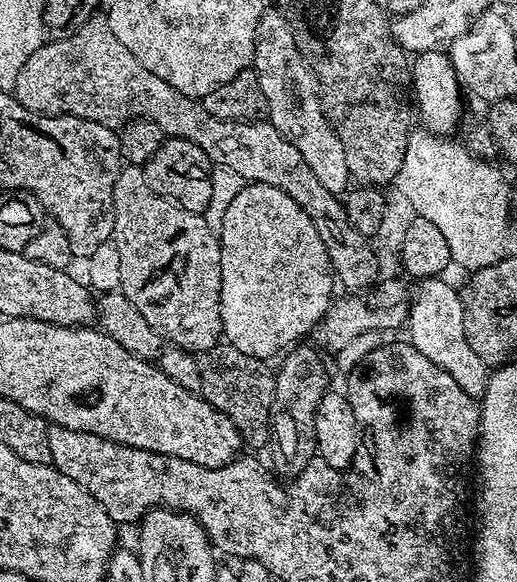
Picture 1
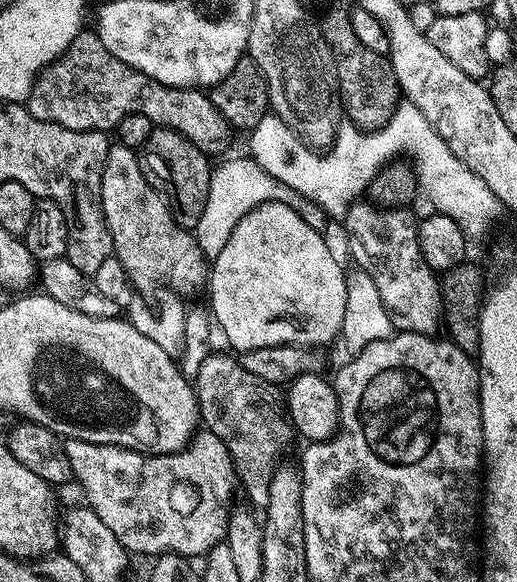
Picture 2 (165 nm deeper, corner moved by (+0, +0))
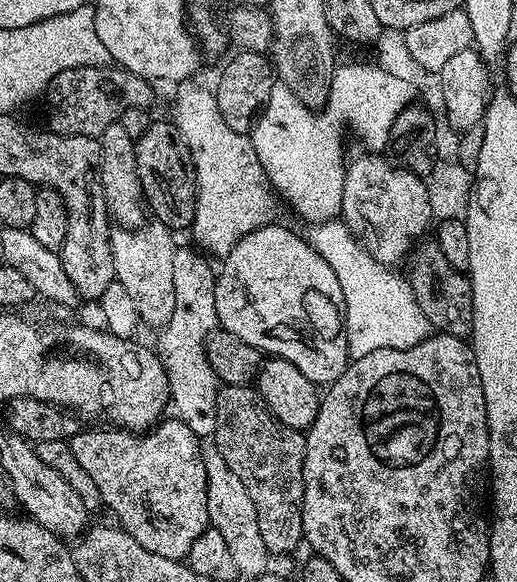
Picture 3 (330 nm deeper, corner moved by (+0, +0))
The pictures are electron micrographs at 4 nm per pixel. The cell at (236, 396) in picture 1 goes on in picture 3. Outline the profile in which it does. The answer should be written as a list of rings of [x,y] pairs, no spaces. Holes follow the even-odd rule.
[[[224,384],[216,393],[216,431],[214,446],[222,454],[226,466],[238,474],[246,494],[258,510],[258,530],[262,530],[262,542],[270,554],[292,552],[299,546],[304,534],[304,459],[306,458],[305,433],[298,428],[281,424],[264,405],[264,399],[255,387],[246,384]]]

